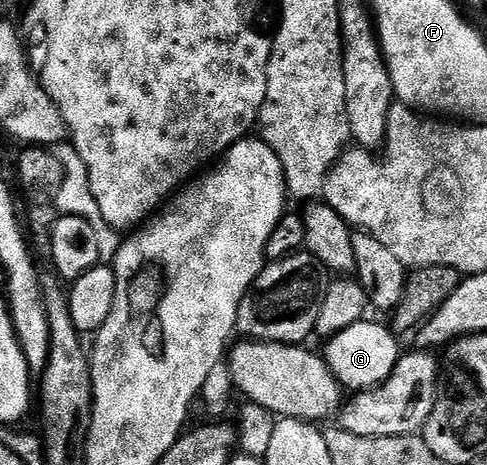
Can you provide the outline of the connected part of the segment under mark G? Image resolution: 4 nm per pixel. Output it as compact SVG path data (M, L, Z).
M363 318L359 324L348 326L348 330L340 330L340 334L329 337L325 341L324 359L332 374L351 393L363 392L366 388L375 388L383 384L398 365L400 349L399 337L389 327L386 328L376 321Z

